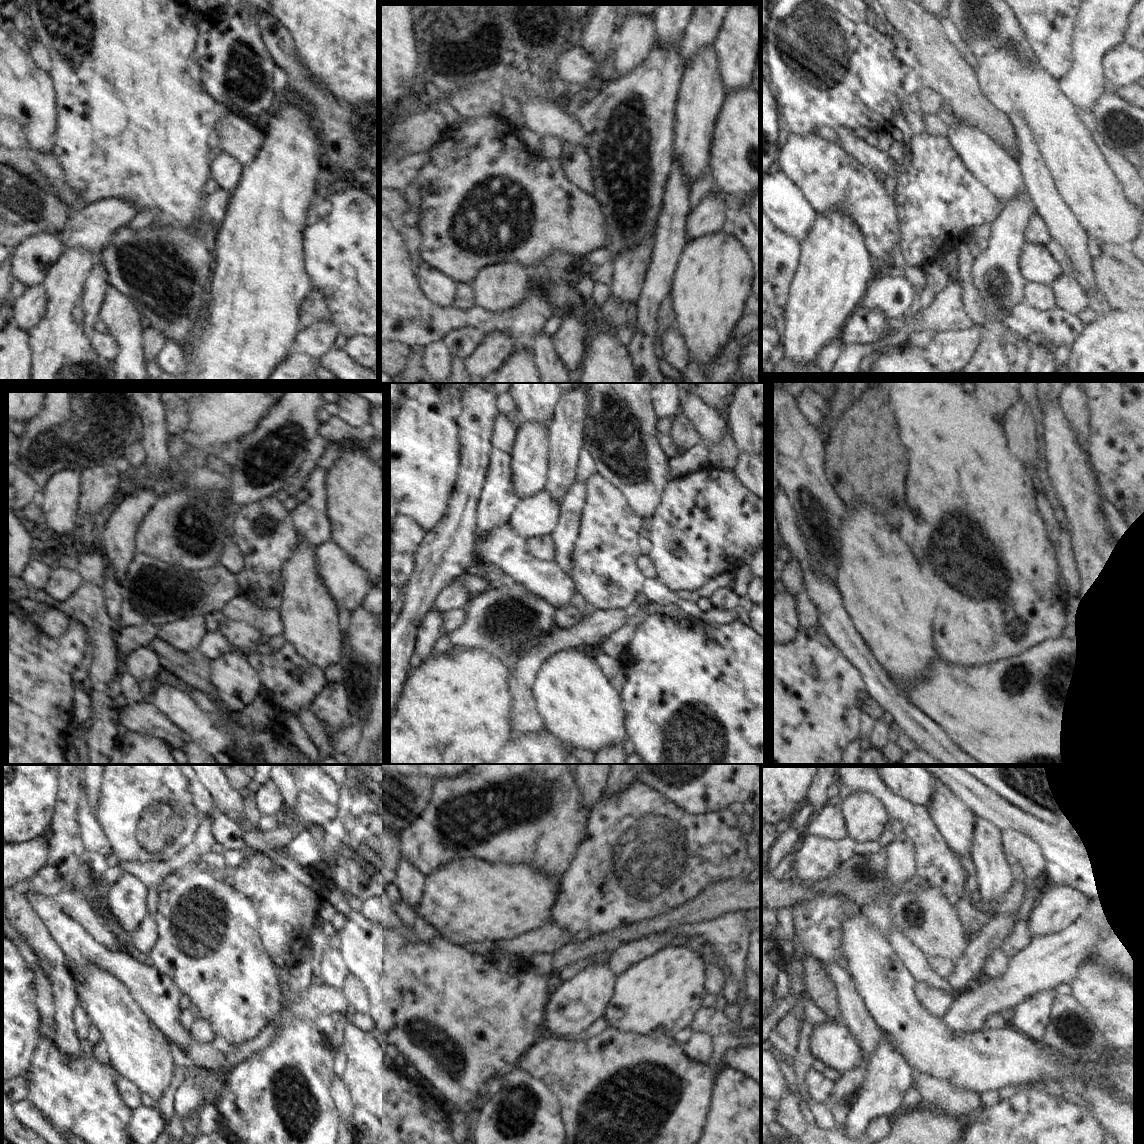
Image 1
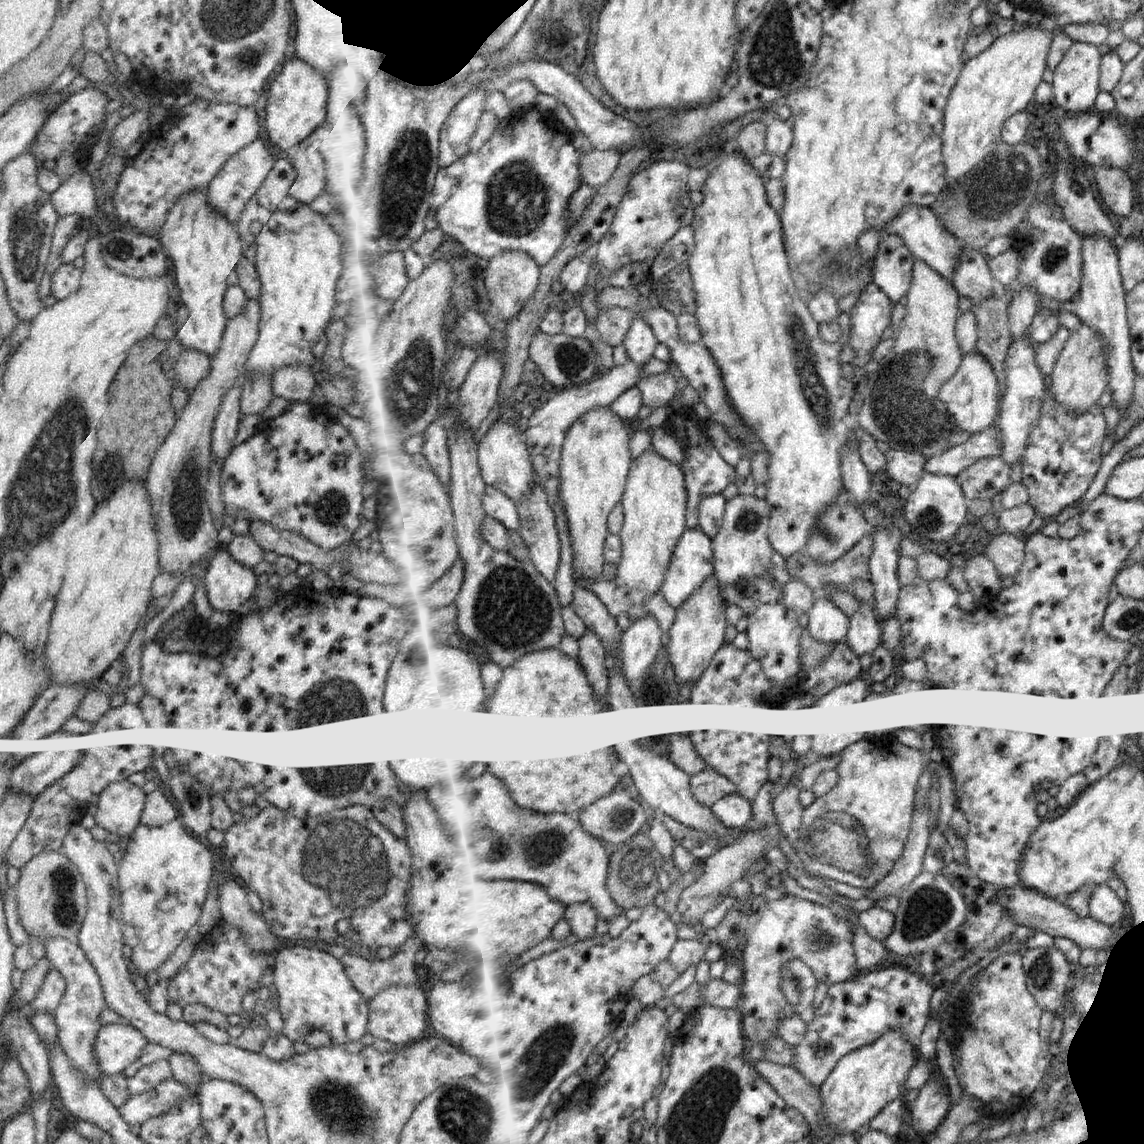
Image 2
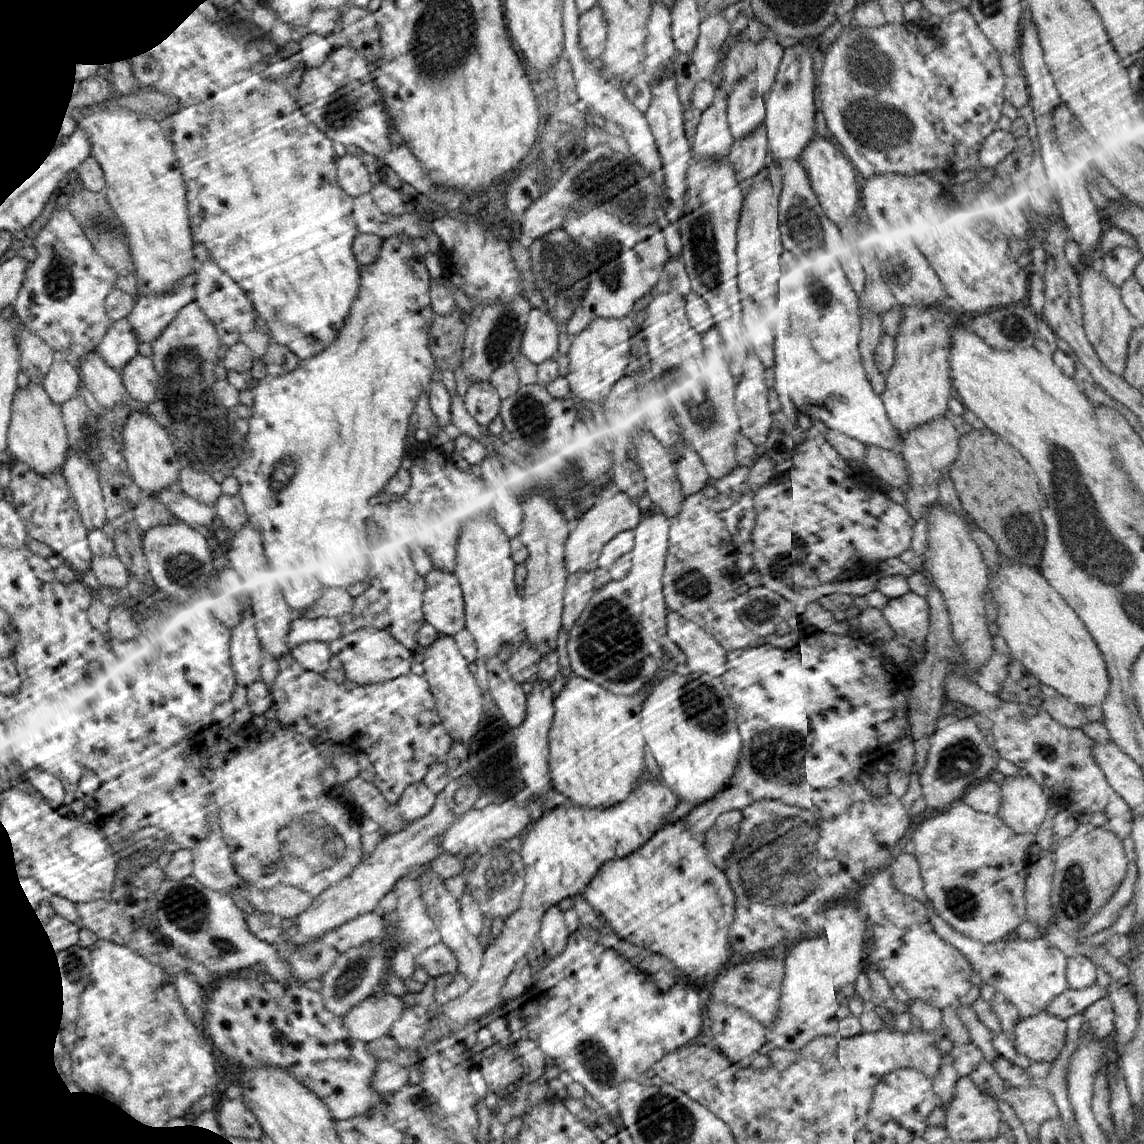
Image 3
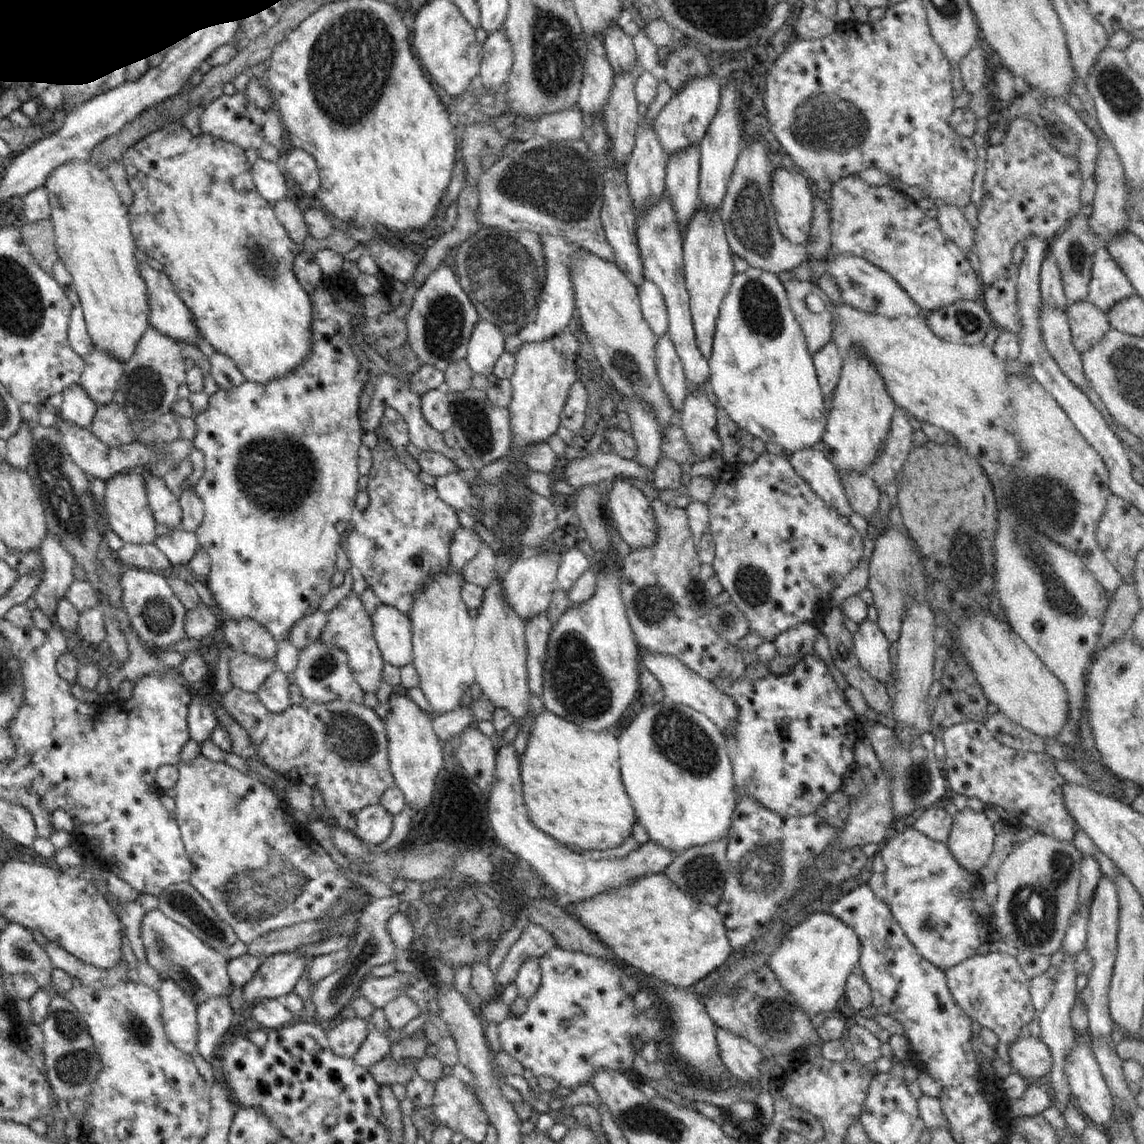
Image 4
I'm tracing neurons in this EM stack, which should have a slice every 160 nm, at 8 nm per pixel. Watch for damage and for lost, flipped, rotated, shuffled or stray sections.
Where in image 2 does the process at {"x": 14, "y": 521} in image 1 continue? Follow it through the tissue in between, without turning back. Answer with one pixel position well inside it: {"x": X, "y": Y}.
{"x": 1006, "y": 552}

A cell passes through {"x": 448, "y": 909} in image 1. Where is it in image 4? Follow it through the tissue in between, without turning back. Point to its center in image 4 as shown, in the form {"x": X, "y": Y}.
{"x": 653, "y": 925}

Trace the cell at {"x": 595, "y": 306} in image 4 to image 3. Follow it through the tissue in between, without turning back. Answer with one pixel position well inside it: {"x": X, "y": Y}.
{"x": 702, "y": 390}

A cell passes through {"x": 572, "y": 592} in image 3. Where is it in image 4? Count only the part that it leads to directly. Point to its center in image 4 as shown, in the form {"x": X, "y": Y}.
{"x": 538, "y": 628}

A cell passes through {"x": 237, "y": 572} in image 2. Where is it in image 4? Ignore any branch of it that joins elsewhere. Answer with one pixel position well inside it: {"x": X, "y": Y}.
{"x": 870, "y": 646}

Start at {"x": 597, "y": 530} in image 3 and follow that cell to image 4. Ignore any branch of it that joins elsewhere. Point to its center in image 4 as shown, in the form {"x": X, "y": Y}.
{"x": 531, "y": 580}

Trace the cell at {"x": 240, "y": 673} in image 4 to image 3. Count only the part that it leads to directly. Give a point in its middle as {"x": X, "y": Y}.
{"x": 325, "y": 630}

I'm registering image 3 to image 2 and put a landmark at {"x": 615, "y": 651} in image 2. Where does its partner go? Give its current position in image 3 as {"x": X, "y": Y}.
{"x": 519, "y": 672}

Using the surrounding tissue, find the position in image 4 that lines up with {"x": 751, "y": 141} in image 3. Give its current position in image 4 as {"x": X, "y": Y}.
{"x": 693, "y": 130}

